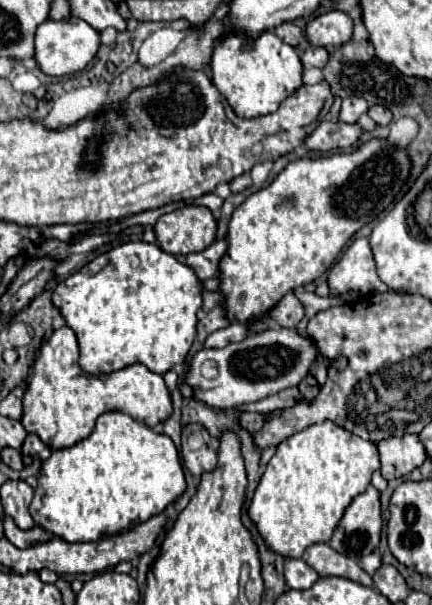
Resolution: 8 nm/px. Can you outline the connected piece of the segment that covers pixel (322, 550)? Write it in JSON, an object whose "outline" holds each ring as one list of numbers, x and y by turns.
{"outline":[[313,544,305,550,303,560,317,570,319,576,341,576,363,586,373,586,371,576,359,568,359,564,337,550,331,550,329,544]]}

